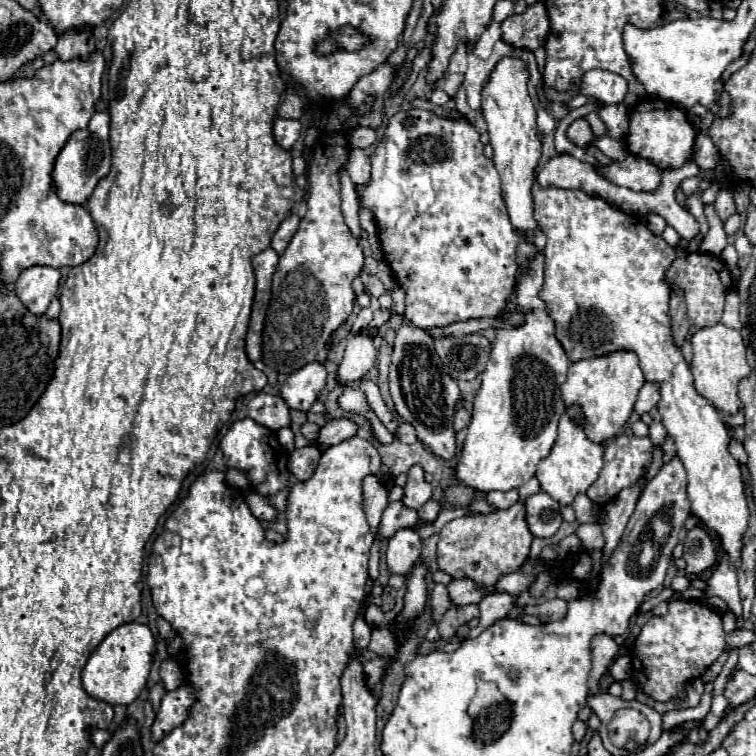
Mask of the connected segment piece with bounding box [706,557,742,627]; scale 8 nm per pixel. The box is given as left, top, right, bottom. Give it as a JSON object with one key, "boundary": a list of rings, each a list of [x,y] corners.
{"boundary":[[[722,557],[720,565],[716,567],[714,575],[708,581],[708,591],[706,597],[720,597],[728,603],[728,609],[736,613],[738,627],[742,627],[742,605],[740,605],[740,595],[738,595],[738,571],[732,567],[732,563]]]}

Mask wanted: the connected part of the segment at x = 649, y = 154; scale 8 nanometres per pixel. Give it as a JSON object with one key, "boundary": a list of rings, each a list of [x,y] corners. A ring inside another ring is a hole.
{"boundary":[[[644,97],[630,115],[630,129],[626,135],[626,147],[632,155],[638,155],[650,163],[654,163],[658,169],[678,169],[686,161],[692,159],[692,147],[694,147],[696,131],[686,119],[686,111],[678,109],[672,103],[666,103],[662,99]]]}

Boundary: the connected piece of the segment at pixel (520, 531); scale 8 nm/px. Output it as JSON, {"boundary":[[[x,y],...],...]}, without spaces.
{"boundary":[[[522,501],[514,503],[510,509],[494,511],[488,515],[460,517],[444,525],[438,541],[438,567],[452,579],[468,577],[478,587],[496,587],[496,583],[514,571],[520,571],[530,555],[532,533],[524,519]]]}

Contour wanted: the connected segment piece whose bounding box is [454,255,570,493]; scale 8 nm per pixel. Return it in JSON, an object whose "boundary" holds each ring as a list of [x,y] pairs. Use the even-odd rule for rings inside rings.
{"boundary":[[[538,255],[530,261],[530,271],[526,275],[516,277],[514,293],[510,295],[510,301],[506,303],[506,309],[522,309],[526,311],[526,321],[522,327],[516,329],[496,329],[496,341],[492,345],[490,359],[486,363],[486,369],[482,373],[482,387],[474,401],[472,421],[466,429],[466,439],[460,451],[460,457],[454,467],[454,475],[460,485],[470,487],[480,493],[490,493],[492,489],[498,491],[510,491],[524,485],[528,479],[534,477],[536,465],[540,459],[548,457],[554,441],[556,441],[556,429],[558,421],[564,415],[566,407],[562,401],[562,383],[566,381],[570,361],[560,347],[558,339],[554,337],[554,321],[548,317],[544,303],[538,299],[538,291],[542,287],[542,273],[544,273],[544,257]]]}

